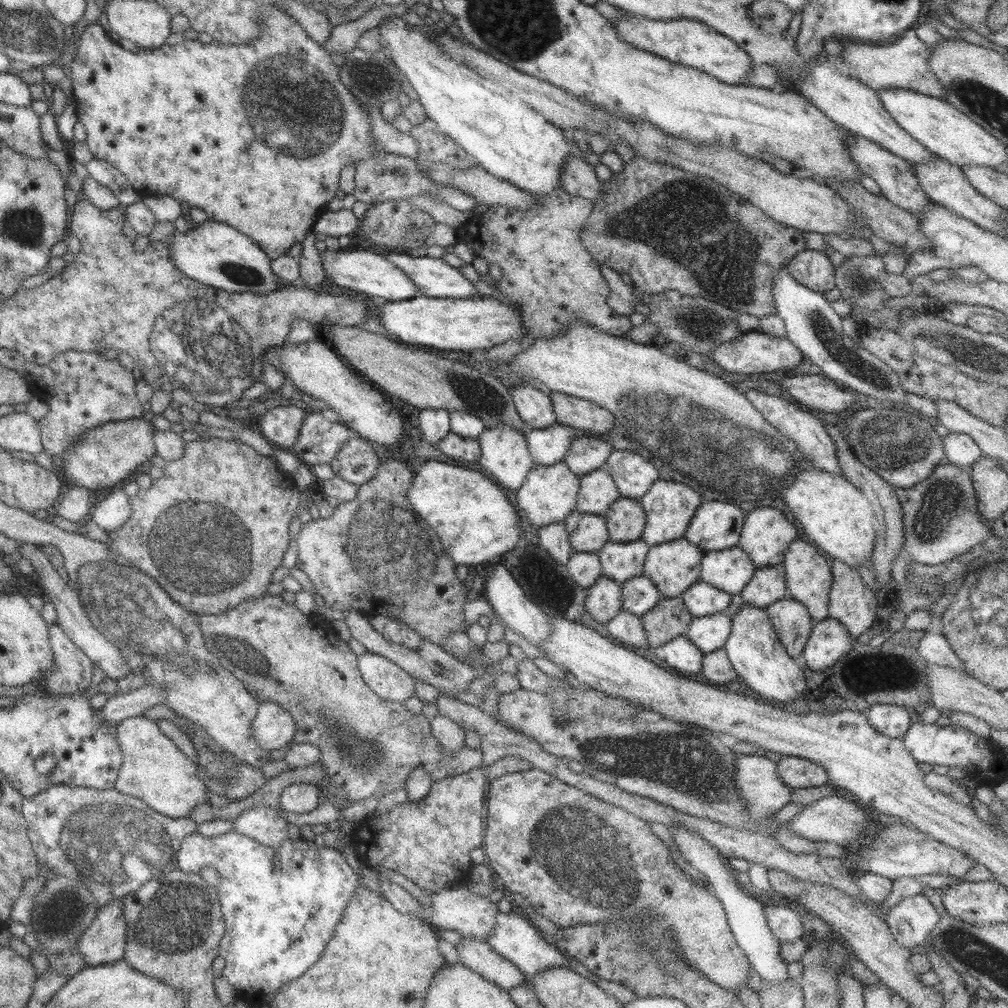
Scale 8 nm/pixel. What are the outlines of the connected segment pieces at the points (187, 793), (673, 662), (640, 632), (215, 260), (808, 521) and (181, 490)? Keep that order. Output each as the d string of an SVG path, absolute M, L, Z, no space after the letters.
M144 715L133 716L117 723L116 730L116 740L124 756L116 790L142 799L150 808L170 818L188 817L194 807L210 802L207 786L196 776L197 763L160 731L156 721Z
M687 635L678 636L656 647L654 650L656 658L664 660L670 668L678 670L682 674L698 675L703 672L704 653L696 644L692 644Z
M622 609L612 617L603 628L612 638L618 638L623 644L638 648L648 647L648 639L641 617Z
M208 219L200 224L181 227L166 243L170 245L170 257L176 267L202 284L233 293L254 294L268 294L291 286L274 273L270 257L252 237L226 223Z
M821 469L802 470L786 490L784 500L804 534L830 558L858 568L873 554L879 530L876 514L865 494L844 476Z
M212 436L210 439L200 437L194 442L185 442L184 455L177 460L166 461L163 467L164 476L152 481L150 489L140 489L136 495L130 497L132 513L130 519L117 530L107 532L108 539L104 543L110 548L113 558L120 559L138 567L140 571L154 577L170 597L180 603L184 608L197 614L220 614L220 612L236 608L242 601L268 595L268 585L272 583L274 570L282 565L282 558L289 547L290 525L292 518L297 514L301 503L300 491L294 480L266 456L259 454L252 446L235 440L222 440Z

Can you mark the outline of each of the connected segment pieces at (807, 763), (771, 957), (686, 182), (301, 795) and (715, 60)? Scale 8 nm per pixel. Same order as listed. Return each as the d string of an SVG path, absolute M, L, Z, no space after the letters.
M786 757L778 763L778 774L789 788L811 788L829 784L826 769L816 762L800 757Z
M670 826L669 832L682 852L682 857L688 864L692 865L697 871L704 873L708 877L708 884L713 894L722 902L729 928L735 937L738 947L744 952L749 964L760 975L762 980L776 983L792 979L788 971L788 962L782 960L780 955L781 944L772 935L771 929L764 915L765 905L759 902L754 896L745 892L731 874L722 861L724 857L714 846L710 846L702 836L698 836L692 830L686 830L684 826Z
M636 154L632 161L624 165L624 169L619 173L612 173L610 180L601 184L602 195L598 200L594 201L592 214L588 217L580 239L584 243L584 247L599 263L610 266L612 270L619 273L629 274L642 292L664 292L664 290L678 290L680 294L685 294L687 298L706 298L710 302L728 306L738 313L750 313L752 316L763 318L766 315L777 314L776 303L774 303L774 293L772 293L772 284L774 284L774 276L776 272L787 266L787 264L798 254L798 252L806 250L806 238L803 231L792 226L772 220L772 217L766 215L757 206L754 206L748 199L742 197L738 193L729 190L726 186L715 182L710 176L698 175L680 167L674 167L670 163L662 163L660 161L650 161L642 155Z
M294 783L281 792L282 810L302 814L318 807L318 794L323 789L312 783Z
M623 11L622 18L610 18L608 21L616 27L616 34L623 42L664 57L672 63L694 67L731 85L742 85L752 70L753 60L730 38L710 28L707 24L692 18L678 20L652 20L632 12Z

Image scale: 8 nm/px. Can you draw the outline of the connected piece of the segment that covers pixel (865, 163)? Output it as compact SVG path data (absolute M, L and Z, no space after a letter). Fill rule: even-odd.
M850 132L848 137L850 137L850 140L848 140L848 151L850 151L852 159L856 161L856 165L860 167L862 174L864 173L866 176L874 178L880 186L884 198L915 215L922 214L930 206L930 202L933 202L933 200L920 187L916 171L914 171L910 161L892 154L890 150L884 150L882 146L872 142L872 140L868 140L868 138L857 136L852 132Z

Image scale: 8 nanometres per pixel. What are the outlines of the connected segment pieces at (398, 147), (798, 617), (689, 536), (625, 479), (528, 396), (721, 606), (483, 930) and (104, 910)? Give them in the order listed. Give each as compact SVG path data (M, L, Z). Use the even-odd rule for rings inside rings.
M372 107L370 133L374 135L374 143L382 152L400 154L408 158L416 159L420 143L410 135L402 133L382 117L381 108Z
M786 596L767 606L766 610L786 652L800 661L814 626L808 609L802 602Z
M701 502L683 538L705 552L729 549L738 544L745 520L744 512L734 504Z
M614 449L601 469L610 473L621 496L626 498L641 499L660 479L652 462L628 450Z
M535 385L512 386L511 394L518 415L530 428L544 429L558 424L550 395Z
M702 580L692 584L681 595L686 608L694 617L722 613L731 603L731 594Z
M462 884L457 889L438 890L437 892L428 892L430 896L430 907L426 904L420 904L421 914L427 919L434 928L439 930L454 930L460 932L461 936L470 936L487 942L487 936L496 924L496 916L499 910L493 904L489 897L483 895L474 895L470 893Z
M120 899L112 900L111 904L99 908L98 915L94 918L92 925L82 934L78 940L75 950L82 954L86 966L98 966L104 964L112 964L124 958L126 947L127 925L126 918L121 912Z

